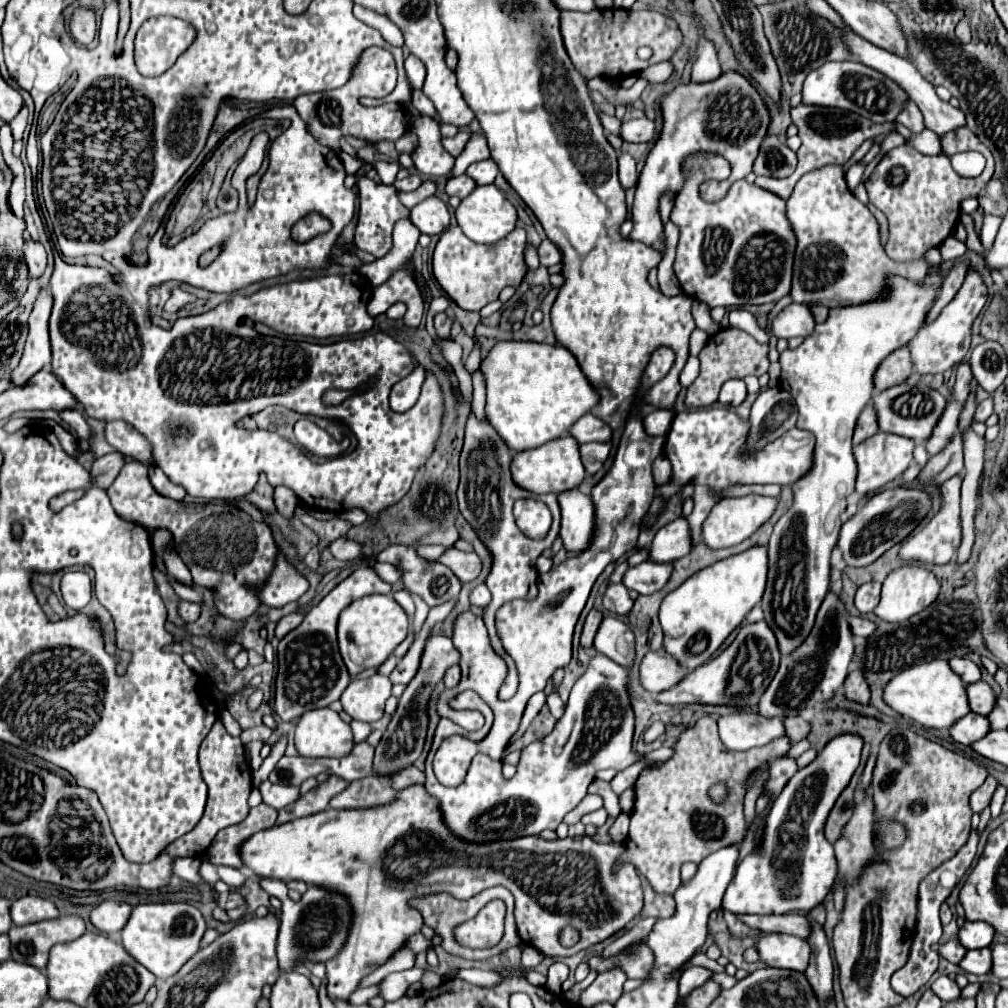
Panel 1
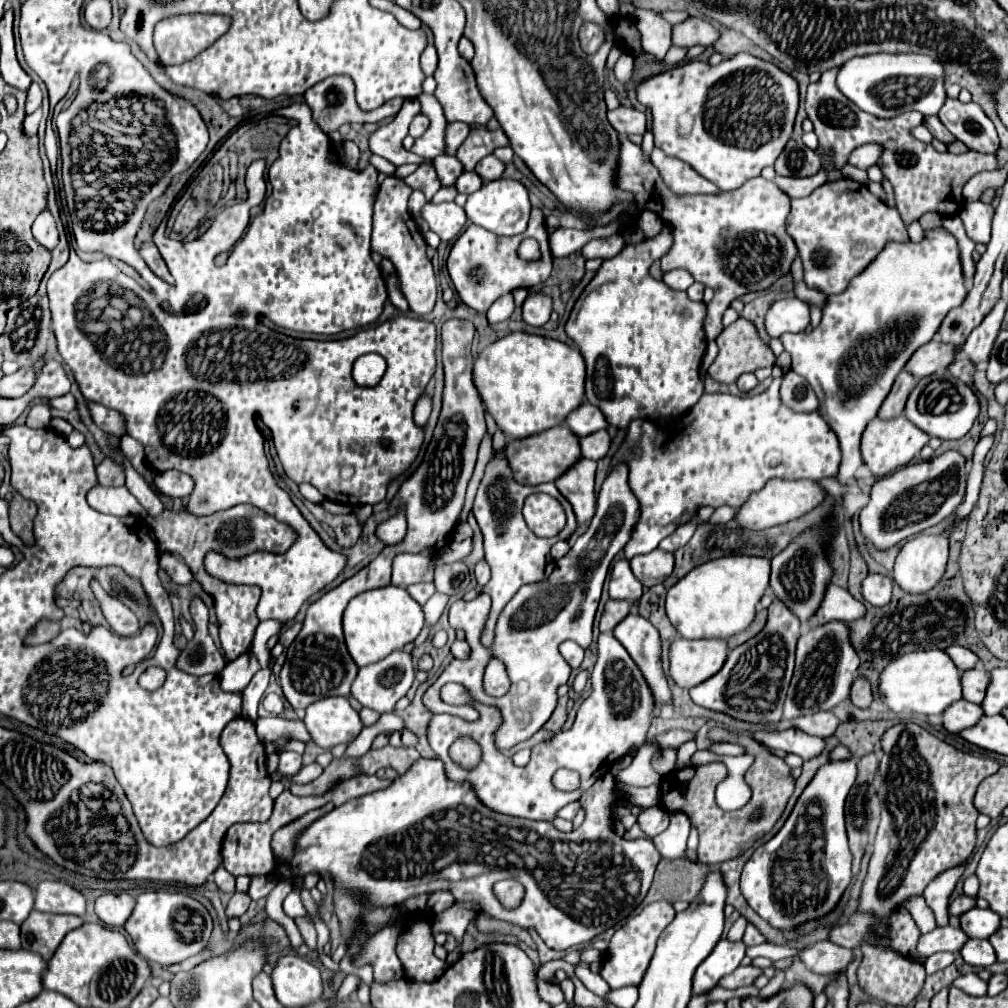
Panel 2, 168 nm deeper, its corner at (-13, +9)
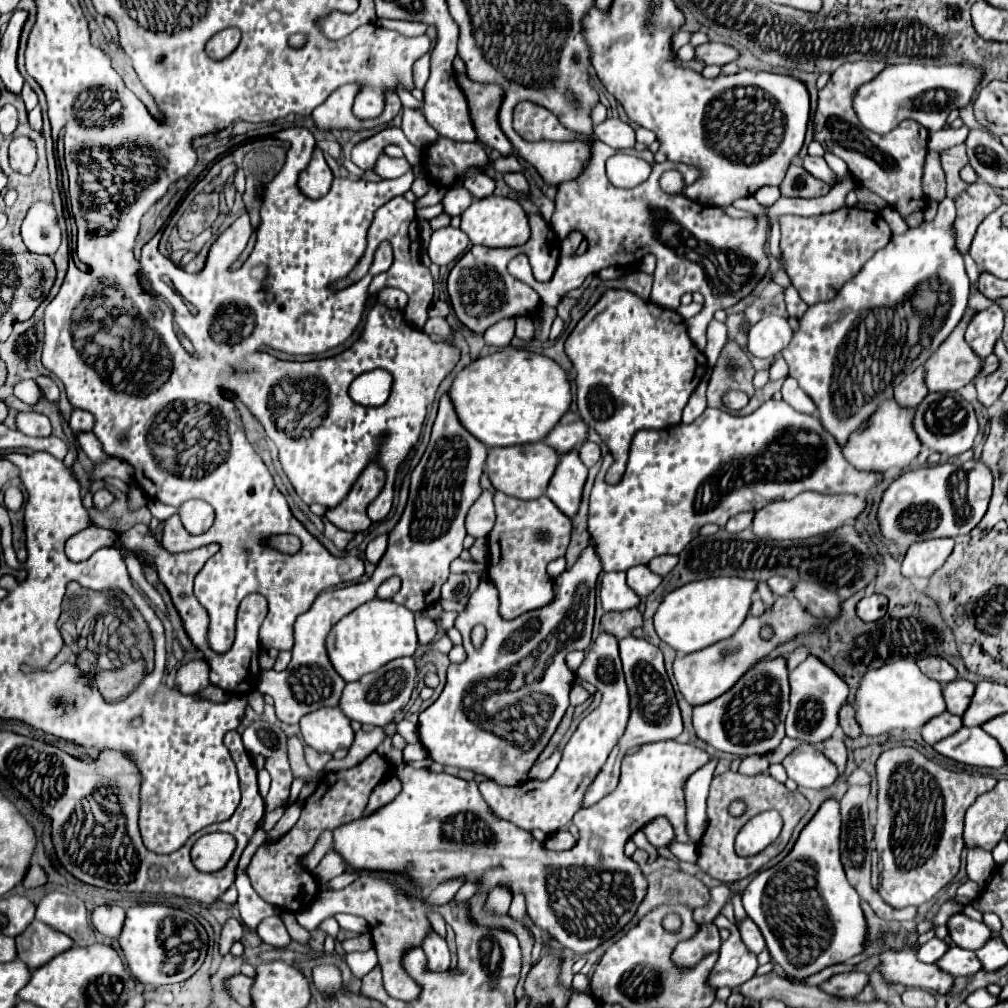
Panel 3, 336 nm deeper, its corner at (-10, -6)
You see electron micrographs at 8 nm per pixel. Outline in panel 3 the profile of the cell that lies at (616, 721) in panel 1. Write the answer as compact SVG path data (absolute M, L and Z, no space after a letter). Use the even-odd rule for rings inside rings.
M601 632L597 636L597 640L589 646L583 664L575 672L581 680L595 684L597 690L603 694L603 700L597 710L593 710L589 716L585 716L581 720L575 734L565 744L563 756L561 756L561 762L559 762L555 774L545 782L527 780L525 784L521 784L517 788L503 788L491 780L483 780L479 784L483 800L489 804L489 808L493 808L493 812L499 818L503 818L523 830L539 828L545 834L553 834L557 830L567 828L573 814L579 810L583 794L587 792L589 784L595 780L597 772L605 764L609 752L617 746L617 740L623 736L627 720L629 720L629 694L627 694L623 670L621 670L621 658L619 658L617 644L619 644L619 640L615 636Z

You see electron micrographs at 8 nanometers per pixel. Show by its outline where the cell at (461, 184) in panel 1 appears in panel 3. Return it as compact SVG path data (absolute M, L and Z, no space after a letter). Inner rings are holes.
M455 186L455 188L449 188L441 200L443 204L443 212L449 214L449 216L461 216L469 204L471 204L473 196L463 188L463 186Z

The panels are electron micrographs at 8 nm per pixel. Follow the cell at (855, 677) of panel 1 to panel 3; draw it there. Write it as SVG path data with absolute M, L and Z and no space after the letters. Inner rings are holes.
M845 704L841 710L839 710L839 726L843 728L843 732L849 736L849 738L857 738L861 734L861 728L855 720L855 710L853 706Z

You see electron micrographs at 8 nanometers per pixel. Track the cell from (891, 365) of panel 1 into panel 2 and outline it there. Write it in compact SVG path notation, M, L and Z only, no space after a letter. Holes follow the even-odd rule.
M932 339L920 349L916 349L916 353L908 359L908 365L904 365L904 369L908 369L908 373L912 373L916 379L922 379L948 367L952 363L952 357L954 357L952 345L944 345L938 339Z

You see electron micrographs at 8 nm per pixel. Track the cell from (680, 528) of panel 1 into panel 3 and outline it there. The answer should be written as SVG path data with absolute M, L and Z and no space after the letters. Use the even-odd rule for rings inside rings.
M741 512L741 514L733 516L733 518L727 522L725 530L727 530L727 532L741 532L741 530L749 528L751 522L753 522L753 512Z

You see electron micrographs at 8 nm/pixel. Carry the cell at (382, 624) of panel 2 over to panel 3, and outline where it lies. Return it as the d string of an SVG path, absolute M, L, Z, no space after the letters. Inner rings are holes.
M373 598L371 602L365 602L345 618L341 618L329 632L325 640L327 656L337 670L337 674L345 682L355 682L363 674L369 674L373 670L379 670L387 662L401 658L401 656L413 656L417 650L417 632L413 622L413 612L409 612L405 606L395 604L393 600L381 600Z

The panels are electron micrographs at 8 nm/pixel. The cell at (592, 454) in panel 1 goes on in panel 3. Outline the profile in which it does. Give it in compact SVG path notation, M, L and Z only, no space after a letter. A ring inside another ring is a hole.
M585 442L585 444L581 444L579 454L581 454L581 460L583 460L583 464L585 464L587 468L591 468L591 466L601 458L601 450L599 450L599 446L597 446L595 442Z

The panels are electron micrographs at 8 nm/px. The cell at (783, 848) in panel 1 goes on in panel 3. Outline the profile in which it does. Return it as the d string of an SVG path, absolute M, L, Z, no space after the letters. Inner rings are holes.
M827 800L803 828L795 848L775 868L759 872L743 890L743 906L747 916L759 926L771 958L785 970L787 980L805 980L827 966L843 964L867 948L867 920L855 888L849 886L839 860L839 802Z

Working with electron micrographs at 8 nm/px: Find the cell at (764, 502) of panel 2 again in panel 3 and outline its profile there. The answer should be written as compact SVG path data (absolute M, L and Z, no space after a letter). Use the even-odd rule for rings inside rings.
M803 492L801 496L795 496L793 500L781 500L767 504L759 512L755 512L753 520L753 532L761 538L771 538L771 540L797 540L797 538L809 538L825 532L833 532L841 528L845 522L855 520L867 506L865 496L855 496L855 494L837 494L837 496L827 496L819 492Z

